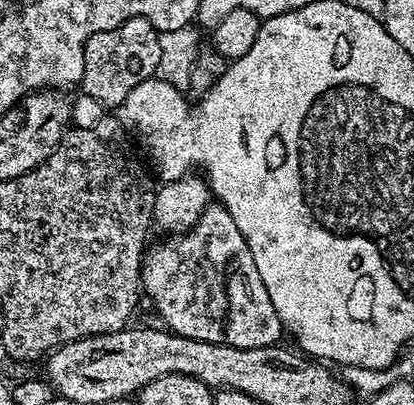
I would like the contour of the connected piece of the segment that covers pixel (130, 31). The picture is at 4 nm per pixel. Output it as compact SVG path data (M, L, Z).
M131 18L118 24L118 28L94 32L84 45L84 71L79 89L104 106L118 108L138 84L157 73L162 55L160 33L145 18Z

